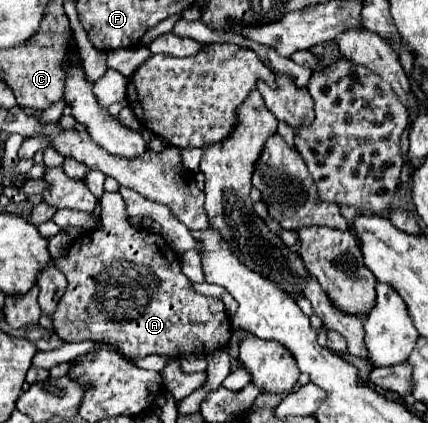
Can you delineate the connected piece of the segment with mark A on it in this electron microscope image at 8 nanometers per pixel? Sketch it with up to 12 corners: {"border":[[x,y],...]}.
{"border":[[103,193],[101,229],[53,261],[67,343],[129,359],[231,339],[159,233]]}

